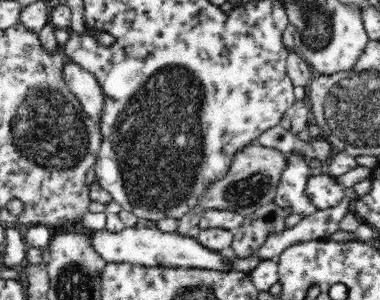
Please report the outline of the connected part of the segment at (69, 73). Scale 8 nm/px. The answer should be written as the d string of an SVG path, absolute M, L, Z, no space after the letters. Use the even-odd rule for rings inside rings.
M69 61L63 67L63 80L78 98L89 118L99 126L103 116L105 97L97 79L91 72Z

